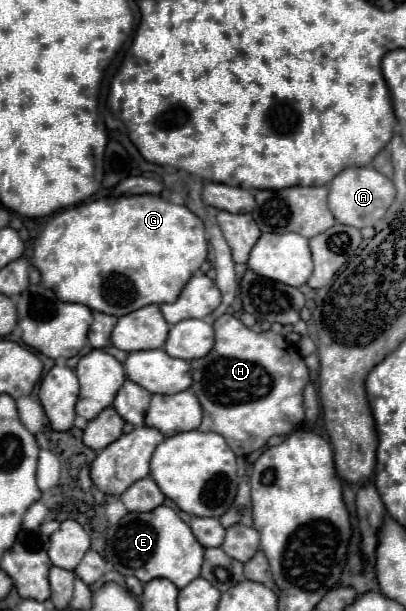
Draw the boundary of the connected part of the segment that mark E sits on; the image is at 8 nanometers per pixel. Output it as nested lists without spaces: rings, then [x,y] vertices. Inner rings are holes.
[[[156,507],[148,513],[128,513],[120,523],[108,527],[106,557],[122,575],[134,575],[148,583],[150,579],[170,579],[178,589],[200,577],[204,547],[194,539],[188,523],[172,507]]]

